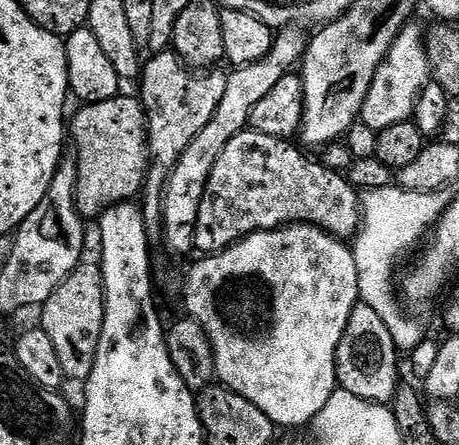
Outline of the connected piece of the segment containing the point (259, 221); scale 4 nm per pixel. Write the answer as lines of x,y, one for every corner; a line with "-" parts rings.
246,129
238,137
234,137
234,141
230,141
230,145
226,145
226,149
222,149
222,157
218,157
218,161
214,165
214,169
208,178
208,184
204,190
202,197
202,205
198,209
198,221
196,222
196,242
194,244
195,250
200,253
215,253
223,251
225,247
231,247
232,244
240,242
248,235
253,235
256,231
275,231
278,227
287,227
297,223
306,223
310,227
320,227
327,235
335,235
341,241
348,241
356,235
360,228
361,210
360,210
360,196
355,187
348,182
347,178
338,173
334,173
330,169
326,169
323,162
316,161
311,163
305,152
299,146
295,147
295,142
279,139
278,137
270,137
266,133
258,133
257,131

